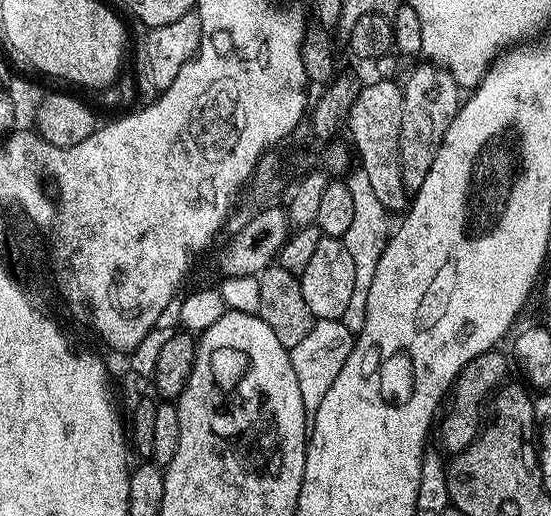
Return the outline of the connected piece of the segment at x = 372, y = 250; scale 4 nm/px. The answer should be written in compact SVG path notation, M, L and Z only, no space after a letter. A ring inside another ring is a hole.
M359 167L353 168L347 174L345 183L350 191L350 197L353 198L354 216L348 230L341 239L341 243L354 262L354 284L349 304L346 305L346 311L343 313L341 321L348 331L357 335L360 334L366 323L367 294L370 293L371 279L374 277L382 250L388 243L390 226L388 227L386 219L388 218L388 212L378 200L378 197L375 196L365 170Z

